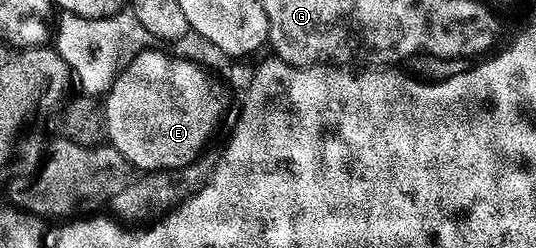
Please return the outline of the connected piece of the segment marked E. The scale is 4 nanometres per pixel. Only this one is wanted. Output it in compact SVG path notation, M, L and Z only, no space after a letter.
M146 57L141 61L134 61L130 70L124 70L115 76L101 100L102 130L105 132L106 142L130 163L132 168L139 170L140 167L140 172L143 173L175 171L178 163L186 163L191 159L199 147L202 147L207 135L210 135L210 128L218 122L221 110L220 94L212 84L211 76L203 75L198 64L178 57Z

